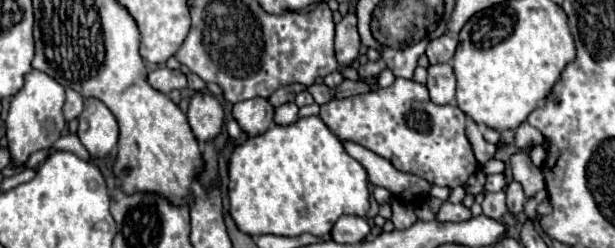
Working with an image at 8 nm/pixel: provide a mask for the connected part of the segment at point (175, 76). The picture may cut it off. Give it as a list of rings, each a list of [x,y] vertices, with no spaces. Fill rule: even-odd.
[[[158,67],[158,69],[148,73],[148,83],[160,93],[170,93],[172,89],[184,89],[186,87],[186,77],[180,69]]]

